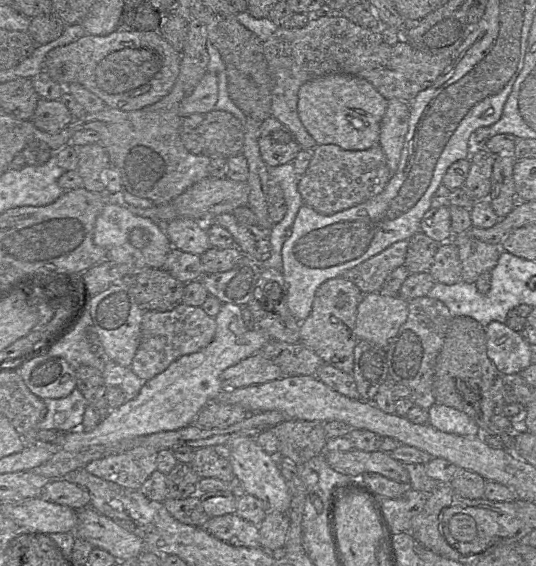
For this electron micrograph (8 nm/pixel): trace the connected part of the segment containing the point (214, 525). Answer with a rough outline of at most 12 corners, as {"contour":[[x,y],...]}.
{"contour":[[237,514],[211,517],[214,537],[240,547],[260,547],[255,525]]}

